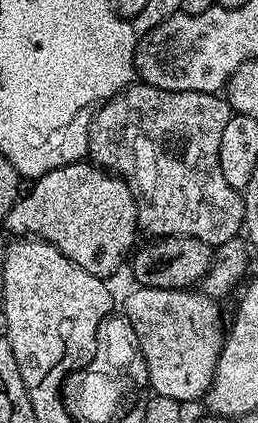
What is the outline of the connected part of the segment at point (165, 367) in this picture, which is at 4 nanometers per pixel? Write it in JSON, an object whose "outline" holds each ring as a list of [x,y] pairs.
{"outline":[[[137,287],[122,308],[132,315],[140,335],[140,350],[147,364],[149,387],[155,395],[166,396],[181,404],[203,399],[216,375],[220,350],[224,347],[226,322],[220,319],[221,303],[195,289],[158,289]]]}

